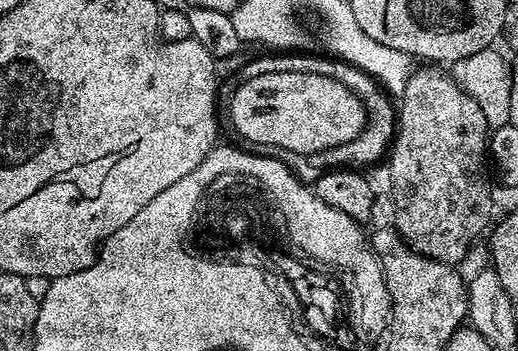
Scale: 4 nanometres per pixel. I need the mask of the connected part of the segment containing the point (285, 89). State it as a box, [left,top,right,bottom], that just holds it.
[231,72,367,154]

